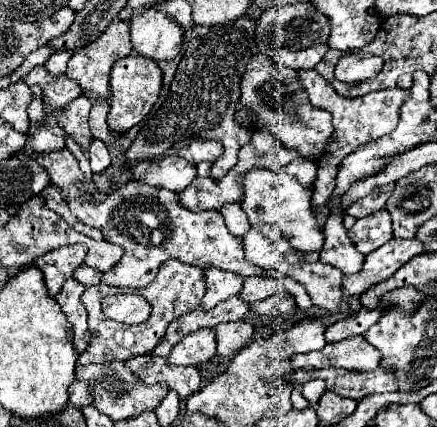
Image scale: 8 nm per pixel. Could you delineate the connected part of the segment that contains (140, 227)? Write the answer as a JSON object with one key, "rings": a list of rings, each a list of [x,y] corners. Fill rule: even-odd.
{"rings":[[[58,149],[52,153],[30,155],[34,157],[50,175],[50,181],[62,189],[70,211],[84,221],[84,225],[96,227],[104,233],[104,239],[124,247],[124,257],[114,269],[102,275],[102,281],[116,287],[148,287],[158,275],[160,265],[166,259],[180,259],[184,263],[208,269],[218,267],[222,271],[232,271],[240,277],[266,277],[268,273],[244,257],[242,239],[234,237],[220,215],[220,211],[202,211],[192,213],[178,203],[178,195],[168,189],[156,189],[140,181],[130,181],[128,185],[112,191],[100,193],[92,187],[92,181],[82,177],[76,157],[68,149]],[[132,263],[132,267],[130,267]]]}

